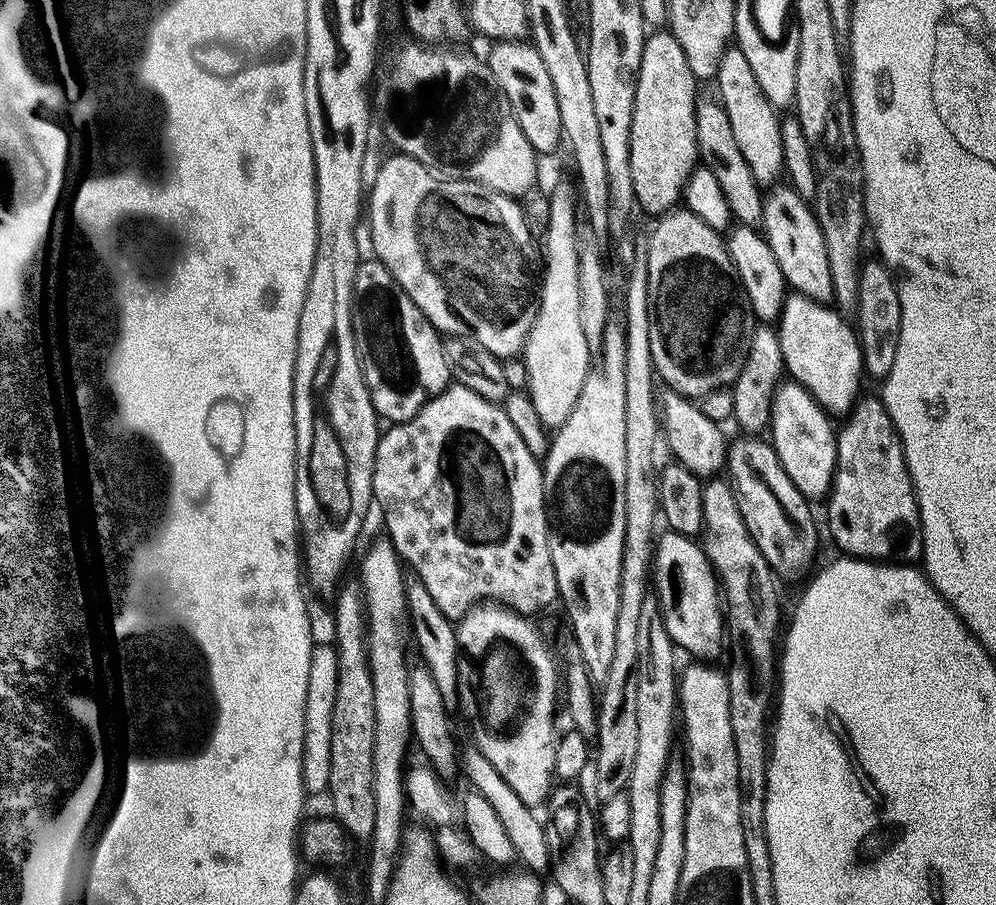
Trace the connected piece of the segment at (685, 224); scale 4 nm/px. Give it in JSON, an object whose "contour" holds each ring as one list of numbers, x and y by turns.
{"contour":[[687,210,665,212,653,224,656,225,652,228,652,237,646,240,649,254,649,348,646,352,652,356,655,375,660,375,669,389,690,401,700,402,715,391,736,383,758,321,721,233]]}

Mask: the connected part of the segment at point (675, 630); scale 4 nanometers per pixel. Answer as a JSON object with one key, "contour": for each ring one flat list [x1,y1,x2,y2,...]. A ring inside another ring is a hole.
{"contour":[[663,531,662,536,660,535,657,537,657,540,654,544,653,549,653,559,652,559,652,584,654,589,654,594,658,597,658,603,660,605,661,610,661,616,663,616,663,621,666,622,666,634,670,637,672,640,673,645,677,649,683,650,685,648,688,652,693,652,693,657,696,658,703,658,705,661,712,662,715,660,712,660,715,658,716,655,720,652,720,628,722,632,722,623,724,620,724,612,722,609,722,596,720,593,720,585,719,580,717,578,716,573,714,573,714,569,711,566,703,547,696,543,691,537,680,535,677,532,669,532,669,531]]}

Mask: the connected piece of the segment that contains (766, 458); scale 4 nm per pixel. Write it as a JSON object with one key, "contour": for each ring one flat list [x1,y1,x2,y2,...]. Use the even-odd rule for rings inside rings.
{"contour":[[744,434,727,445,726,474,731,488,739,500,740,512,752,532,753,542,777,577,800,576,804,567,816,556,816,524,808,509,810,500,799,492,787,477,778,454,767,439],[781,524,784,532,758,532,757,528,776,528]]}

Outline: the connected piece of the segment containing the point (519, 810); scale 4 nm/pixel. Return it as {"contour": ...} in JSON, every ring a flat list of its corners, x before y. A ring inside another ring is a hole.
{"contour":[[468,742,468,745,461,747,458,752,459,767,462,772,468,775,468,780,473,784,475,791,490,806,494,806,494,814,498,814,498,819,502,822,503,828,506,829,506,835,510,837,510,842,514,845,516,859,527,871,535,874,544,874,551,869,550,850,548,849,548,833,542,820,535,816,533,805,522,802,514,790,510,790,506,778,494,770,494,762,482,754,482,750,476,747,475,743],[524,863,524,864,523,864]]}

